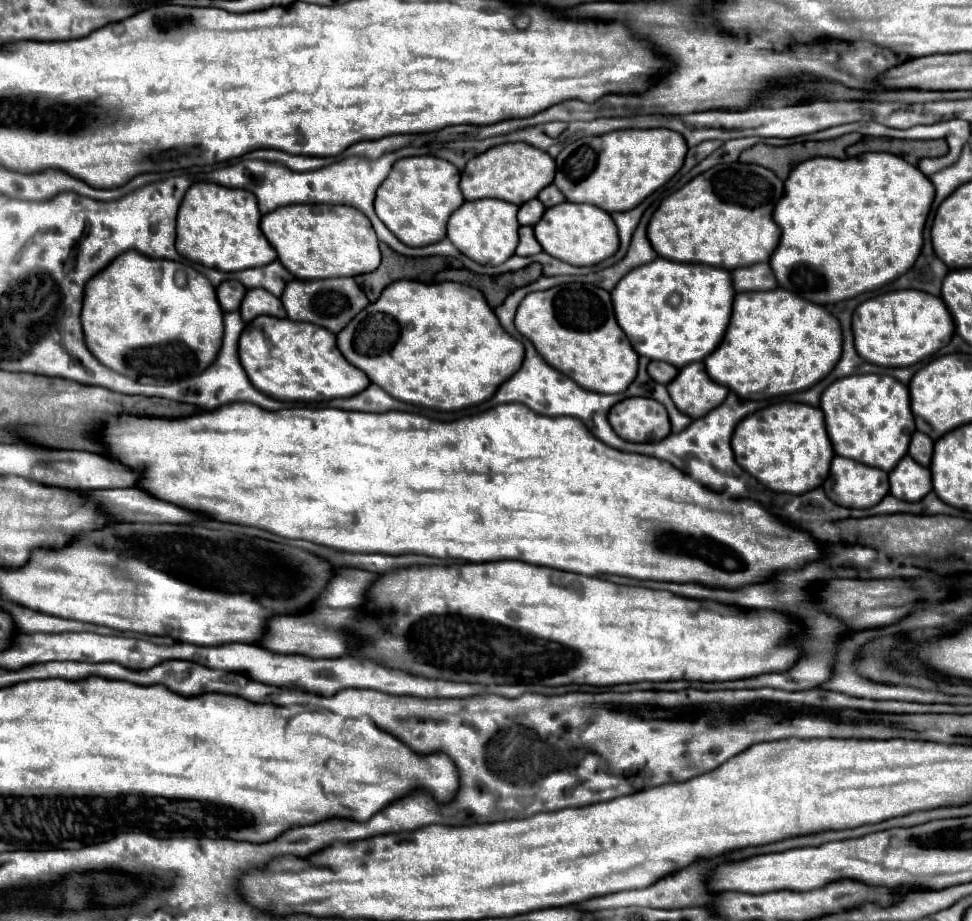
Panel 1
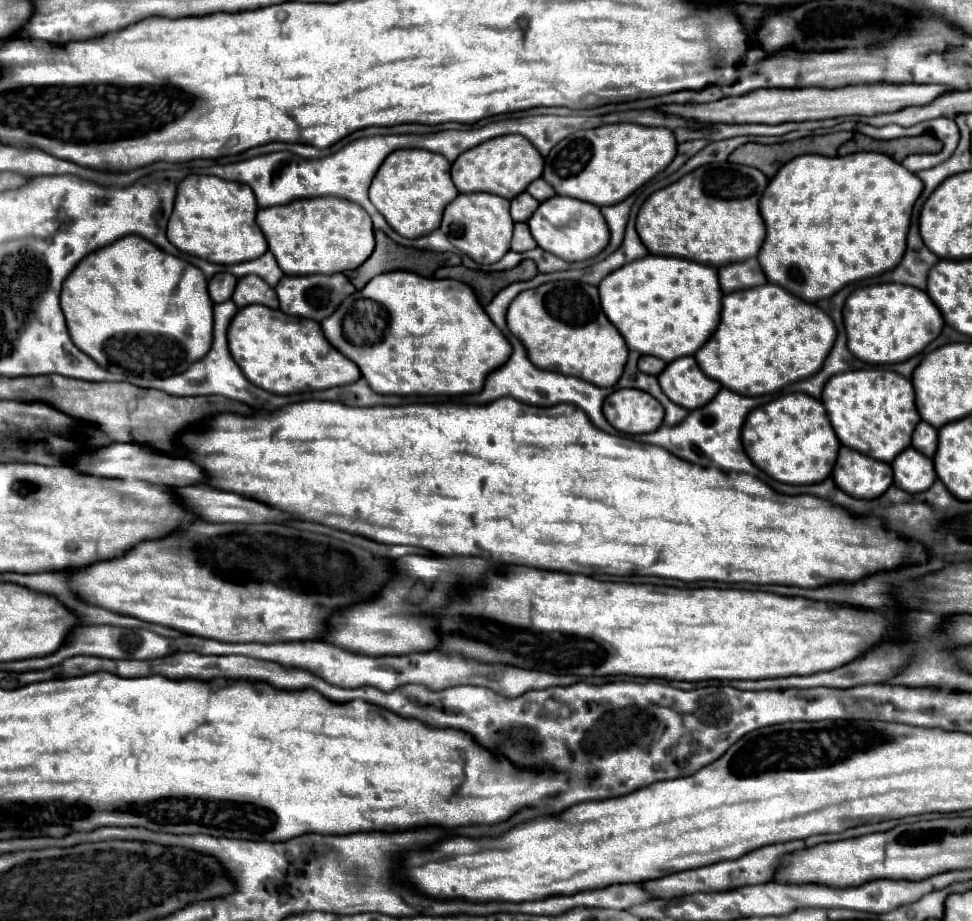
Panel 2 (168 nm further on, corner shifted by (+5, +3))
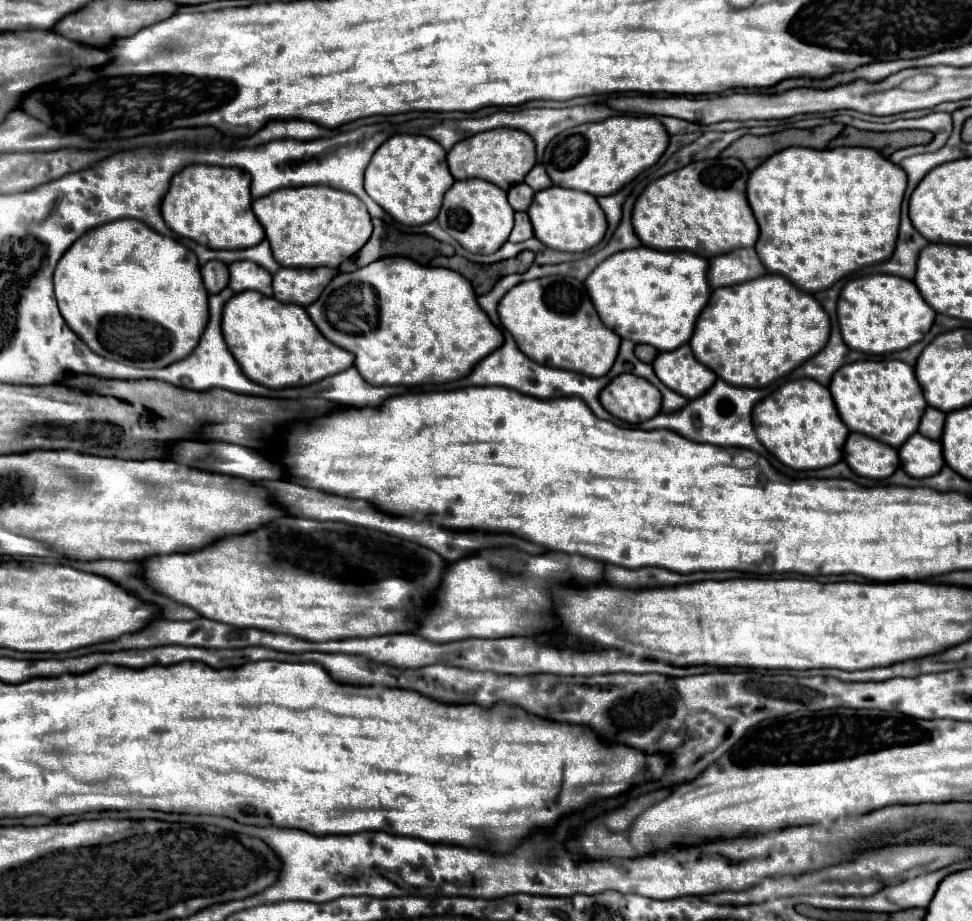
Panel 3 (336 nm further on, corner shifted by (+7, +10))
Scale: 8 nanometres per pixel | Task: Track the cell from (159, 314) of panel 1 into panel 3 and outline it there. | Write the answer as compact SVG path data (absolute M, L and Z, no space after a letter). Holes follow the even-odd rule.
M123 218L123 220L115 220L115 222L107 222L103 226L97 226L89 232L85 232L59 260L57 270L55 270L55 296L59 302L59 310L61 316L65 318L67 326L81 338L87 342L87 346L109 360L127 364L127 366L135 366L135 368L163 368L171 362L177 362L179 358L185 358L187 354L191 354L191 350L197 346L199 342L199 334L203 334L203 326L207 326L207 318L209 318L209 308L207 308L207 290L203 288L203 280L199 274L199 260L197 254L191 252L187 246L183 246L179 240L163 236L155 230L151 230L147 224L133 220L133 218Z

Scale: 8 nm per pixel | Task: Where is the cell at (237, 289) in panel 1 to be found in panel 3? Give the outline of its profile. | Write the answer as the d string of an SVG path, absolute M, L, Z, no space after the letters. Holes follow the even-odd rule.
M211 260L211 262L203 264L201 274L203 274L203 284L209 294L217 294L229 284L229 268L227 268L227 264L223 264L219 260Z

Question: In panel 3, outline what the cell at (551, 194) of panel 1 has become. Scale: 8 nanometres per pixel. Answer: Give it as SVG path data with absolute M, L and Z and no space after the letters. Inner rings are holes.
M537 164L537 166L533 166L531 172L525 176L525 184L529 184L535 192L539 192L539 190L545 190L547 186L551 186L553 182L551 182L551 178L547 176L545 168L543 168L541 164Z

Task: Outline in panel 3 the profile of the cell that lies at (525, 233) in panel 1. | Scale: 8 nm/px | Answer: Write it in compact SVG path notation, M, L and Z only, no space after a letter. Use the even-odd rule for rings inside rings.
M515 212L515 226L509 236L509 242L523 242L533 238L533 226L527 212Z

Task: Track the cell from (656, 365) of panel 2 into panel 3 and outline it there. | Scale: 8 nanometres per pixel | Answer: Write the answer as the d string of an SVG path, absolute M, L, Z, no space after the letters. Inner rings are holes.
M637 344L635 346L635 354L643 362L653 362L655 356L657 356L657 350L653 346L647 346L647 344Z

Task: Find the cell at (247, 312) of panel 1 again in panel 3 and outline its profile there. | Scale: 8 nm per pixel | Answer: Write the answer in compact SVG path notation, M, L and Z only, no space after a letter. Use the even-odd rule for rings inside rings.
M249 260L233 262L229 264L229 274L231 274L229 286L233 288L233 292L257 290L265 296L273 296L271 274L267 274L267 270L263 270L261 266L255 266L255 262Z

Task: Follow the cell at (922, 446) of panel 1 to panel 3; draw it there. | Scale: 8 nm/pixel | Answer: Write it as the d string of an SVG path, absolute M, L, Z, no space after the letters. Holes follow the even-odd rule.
M929 406L925 410L925 416L921 420L921 426L919 426L919 432L927 438L933 438L933 440L939 440L941 434L943 434L943 426L945 426L945 414L933 406Z

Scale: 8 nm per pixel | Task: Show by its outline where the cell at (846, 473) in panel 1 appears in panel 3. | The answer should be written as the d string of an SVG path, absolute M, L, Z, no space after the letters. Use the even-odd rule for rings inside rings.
M851 432L843 446L845 462L865 478L883 480L899 468L899 452L871 436Z

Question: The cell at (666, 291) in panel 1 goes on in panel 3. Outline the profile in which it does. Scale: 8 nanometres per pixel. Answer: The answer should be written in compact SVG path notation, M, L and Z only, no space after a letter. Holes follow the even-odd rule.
M633 248L613 254L603 260L585 280L585 288L589 298L601 318L601 322L613 330L617 336L627 338L635 344L651 344L657 350L675 350L689 342L695 318L699 318L699 310L707 306L707 298L711 296L711 288L707 286L707 260L691 254L691 252L661 252L653 248Z

